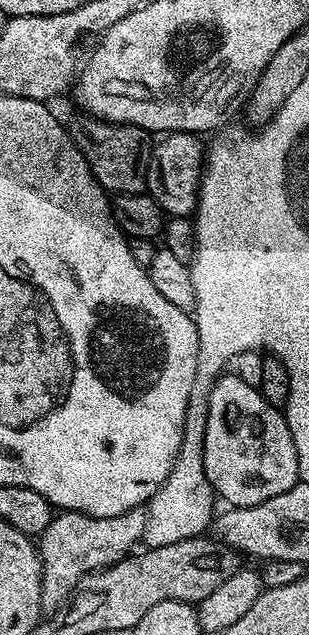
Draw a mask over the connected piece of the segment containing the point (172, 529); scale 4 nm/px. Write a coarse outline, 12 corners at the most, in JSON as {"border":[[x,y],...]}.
{"border":[[192,391],[177,459],[149,502],[142,544],[204,536],[217,494],[206,477],[207,393]]}

